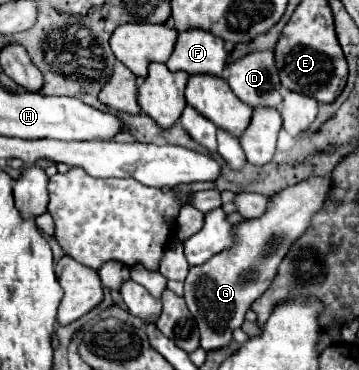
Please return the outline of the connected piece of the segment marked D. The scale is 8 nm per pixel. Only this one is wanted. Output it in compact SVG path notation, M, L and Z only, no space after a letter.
M272 50L254 52L238 62L228 64L224 80L230 84L232 92L252 108L280 108L282 104L280 80Z

